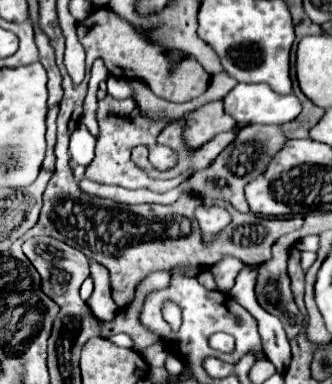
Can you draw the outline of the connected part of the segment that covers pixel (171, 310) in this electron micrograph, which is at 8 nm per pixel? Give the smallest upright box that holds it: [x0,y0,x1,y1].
[162,301,182,332]

